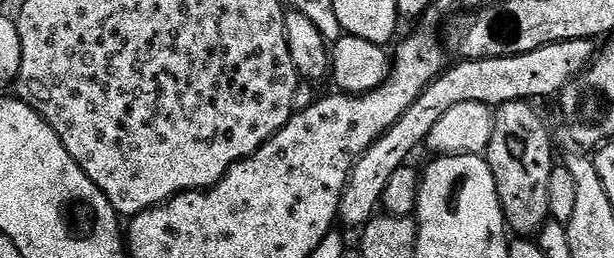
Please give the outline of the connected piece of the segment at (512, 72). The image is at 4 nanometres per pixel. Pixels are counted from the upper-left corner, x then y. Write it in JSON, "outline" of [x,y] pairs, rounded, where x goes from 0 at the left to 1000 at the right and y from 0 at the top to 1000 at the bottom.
{"outline":[[[927,151],[920,167],[901,167],[888,182],[875,182],[875,198],[862,198],[834,221],[805,221],[803,229],[777,229],[775,236],[743,233],[741,256],[723,264],[708,310],[689,341],[689,360],[668,407],[634,492],[634,508],[621,519],[607,558],[581,616],[575,663],[565,698],[559,767],[552,791],[550,853],[565,872],[590,880],[612,837],[619,806],[624,744],[634,713],[634,678],[647,663],[647,647],[664,636],[671,620],[669,589],[695,543],[699,508],[705,508],[712,461],[744,415],[744,399],[783,399],[811,415],[829,391],[865,391],[871,376],[897,376],[915,360],[925,322],[969,229],[972,174],[964,151]]]}

